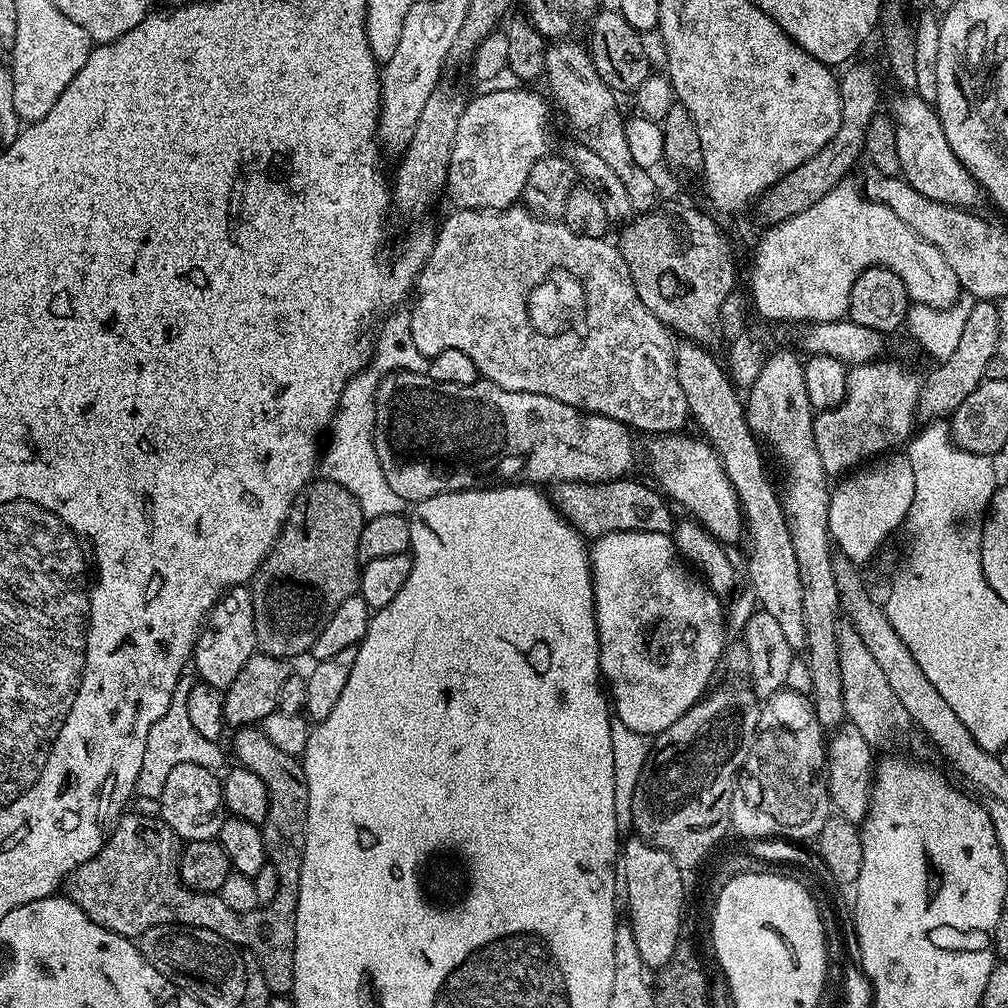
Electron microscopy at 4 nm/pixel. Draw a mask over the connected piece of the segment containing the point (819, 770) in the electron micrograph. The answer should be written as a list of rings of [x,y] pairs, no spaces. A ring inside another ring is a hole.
[[[781,690],[775,692],[773,696],[767,697],[763,701],[760,709],[760,716],[756,720],[756,733],[752,735],[752,744],[748,747],[748,755],[751,760],[748,761],[748,772],[745,773],[744,780],[741,781],[740,790],[733,794],[733,808],[735,809],[736,825],[739,825],[743,832],[747,833],[766,833],[766,832],[783,832],[784,840],[788,842],[808,842],[811,841],[826,826],[828,817],[833,811],[832,799],[828,796],[828,782],[825,776],[826,772],[826,732],[820,727],[816,710],[812,707],[812,701],[807,695],[800,692],[788,692]]]

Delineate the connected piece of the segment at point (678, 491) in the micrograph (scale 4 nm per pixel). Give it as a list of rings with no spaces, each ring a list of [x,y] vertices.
[[[656,434],[648,444],[648,464],[652,467],[655,483],[673,505],[681,504],[687,515],[700,524],[721,544],[731,546],[745,531],[740,499],[726,478],[726,470],[718,454],[703,438],[691,440],[685,434]]]

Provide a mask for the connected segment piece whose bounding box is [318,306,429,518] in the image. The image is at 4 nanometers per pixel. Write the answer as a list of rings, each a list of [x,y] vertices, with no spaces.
[[[401,306],[391,313],[384,333],[374,340],[374,355],[363,372],[358,372],[348,380],[340,399],[340,406],[332,417],[330,431],[322,448],[318,461],[319,471],[323,479],[338,482],[358,502],[365,517],[371,518],[382,514],[401,514],[405,511],[406,501],[394,494],[390,482],[386,482],[386,474],[382,470],[382,462],[378,462],[376,453],[376,395],[384,379],[392,372],[427,372],[429,357],[414,346],[414,334],[410,334],[411,311]]]

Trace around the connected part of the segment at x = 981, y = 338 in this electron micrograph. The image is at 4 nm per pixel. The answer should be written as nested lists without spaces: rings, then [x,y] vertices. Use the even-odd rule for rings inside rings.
[[[976,300],[969,307],[969,317],[960,335],[959,345],[955,347],[954,354],[945,360],[939,361],[937,367],[927,377],[923,377],[916,403],[916,415],[921,421],[932,422],[937,418],[951,417],[952,411],[962,402],[966,402],[966,397],[974,394],[977,386],[989,375],[988,367],[992,360],[997,359],[998,350],[998,310],[996,304],[991,300]]]

